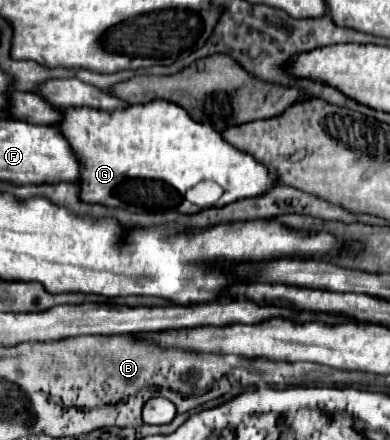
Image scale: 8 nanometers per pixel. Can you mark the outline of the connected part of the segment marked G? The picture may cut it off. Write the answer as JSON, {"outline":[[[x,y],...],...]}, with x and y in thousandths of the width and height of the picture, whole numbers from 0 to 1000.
{"outline":[[[387,230],[367,239],[336,239],[326,252],[244,252],[228,243],[177,243],[156,248],[162,270],[151,275],[151,293],[162,311],[182,325],[203,375],[213,380],[203,398],[203,452],[213,461],[254,461],[269,470],[300,470],[336,484],[387,484],[387,480],[428,480],[428,425],[444,425],[464,452],[479,430],[505,420],[521,407],[541,407],[567,420],[572,443],[556,457],[556,470],[587,466],[597,457],[654,448],[695,430],[705,402],[659,370],[644,352],[592,334],[572,311],[536,284],[495,275],[479,252],[433,230]]]}

